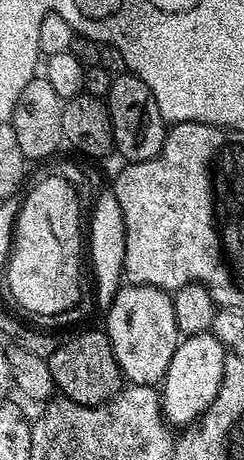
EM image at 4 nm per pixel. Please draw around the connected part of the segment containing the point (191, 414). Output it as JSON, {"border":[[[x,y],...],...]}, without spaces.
{"border":[[[211,331],[181,338],[162,380],[162,410],[165,420],[173,428],[184,429],[195,424],[214,401],[214,397],[218,397],[225,358],[224,344]]]}

